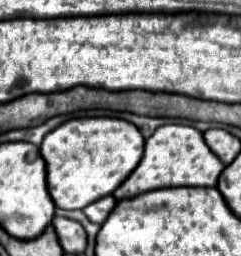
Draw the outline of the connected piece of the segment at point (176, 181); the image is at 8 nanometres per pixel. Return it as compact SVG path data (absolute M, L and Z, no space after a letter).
M161 126L151 138L145 140L145 154L131 176L113 192L115 200L133 198L137 194L167 188L167 186L217 186L217 178L223 172L223 162L207 148L203 134L191 126Z

